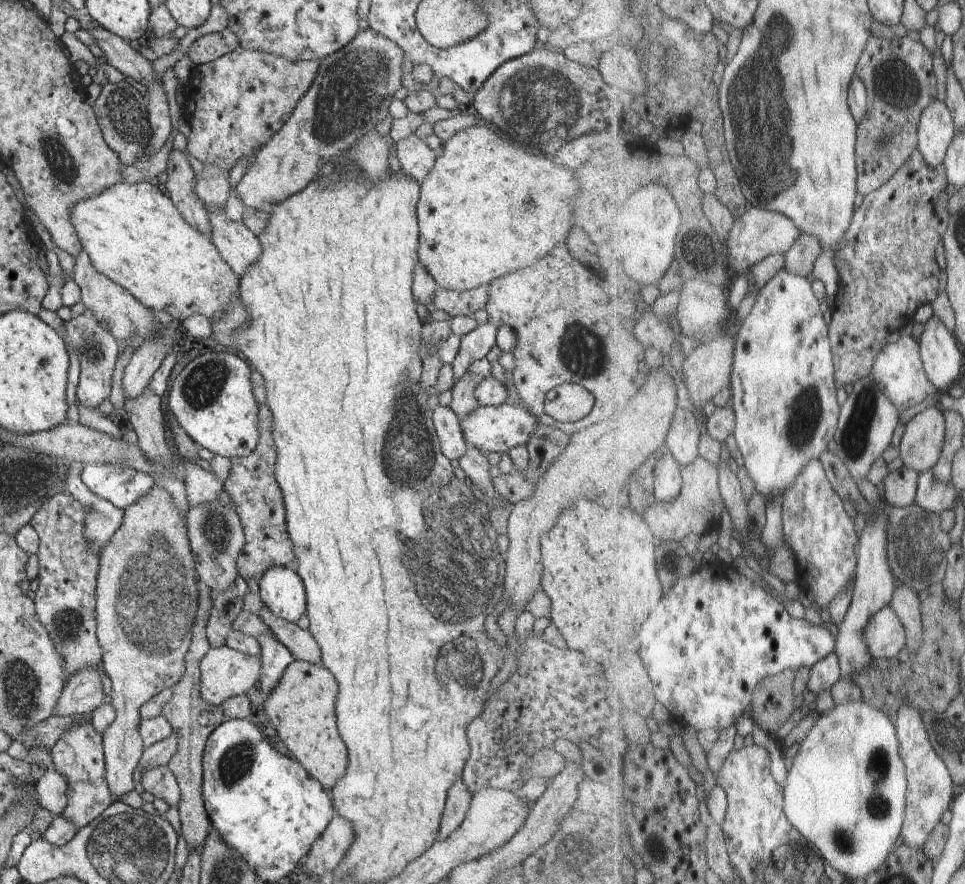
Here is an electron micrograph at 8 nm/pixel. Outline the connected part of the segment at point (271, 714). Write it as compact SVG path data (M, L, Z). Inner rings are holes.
M294 659L263 702L267 720L274 724L292 758L302 764L325 789L333 788L338 779L344 776L349 763L347 746L337 729L337 688L337 682L329 670L302 659Z

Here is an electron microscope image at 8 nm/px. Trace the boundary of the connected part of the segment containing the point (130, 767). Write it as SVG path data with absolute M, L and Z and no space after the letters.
M152 485L144 496L124 510L120 528L100 554L95 588L97 639L103 654L101 669L112 681L109 695L115 708L115 717L103 732L103 751L106 780L118 798L134 789L138 764L145 749L139 731L142 719L140 706L165 688L180 682L186 670L185 654L193 639L192 628L200 602L200 580L190 552L188 533L186 516L177 508L172 494L164 487Z

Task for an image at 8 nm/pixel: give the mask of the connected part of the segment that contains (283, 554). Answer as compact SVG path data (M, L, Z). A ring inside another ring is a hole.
M262 403L259 406L258 420L259 441L257 442L256 448L246 456L231 458L230 474L228 474L224 481L224 490L232 498L234 510L241 518L245 532L245 541L240 554L237 556L238 573L244 579L250 577L258 579L265 573L267 568L273 566L288 567L295 565L295 550L287 531L287 512L285 511L283 494L278 481L275 479L277 448L273 439L273 414L266 403Z

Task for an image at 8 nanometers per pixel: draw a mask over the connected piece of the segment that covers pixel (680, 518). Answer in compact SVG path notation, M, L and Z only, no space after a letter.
M698 457L684 469L685 487L677 501L665 503L657 501L647 512L651 528L663 541L682 541L690 534L705 535L717 529L722 524L724 512L724 496L720 490L720 470L710 460Z

